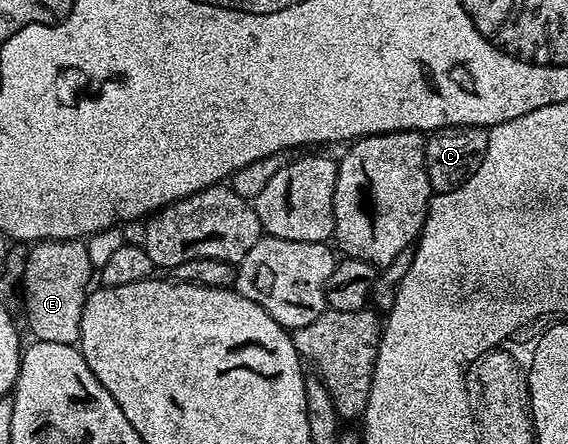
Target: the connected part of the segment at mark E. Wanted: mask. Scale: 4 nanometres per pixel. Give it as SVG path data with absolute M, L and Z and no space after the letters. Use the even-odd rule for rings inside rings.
M43 239L29 248L26 256L26 272L21 281L24 300L24 320L30 326L35 340L60 342L62 345L77 344L82 338L80 321L84 313L86 296L91 290L90 251L85 242L76 239Z

